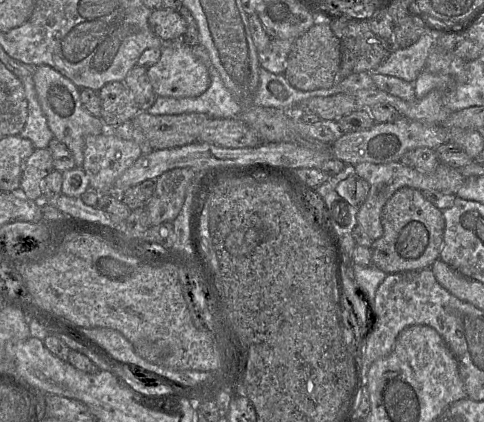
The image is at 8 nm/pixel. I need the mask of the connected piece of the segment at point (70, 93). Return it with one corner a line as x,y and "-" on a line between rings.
48,65
35,67
33,81
37,99
54,138
70,150
74,158
75,166
82,167
86,137
102,134
108,128
101,118
93,116
84,108
81,103
79,88
52,67

